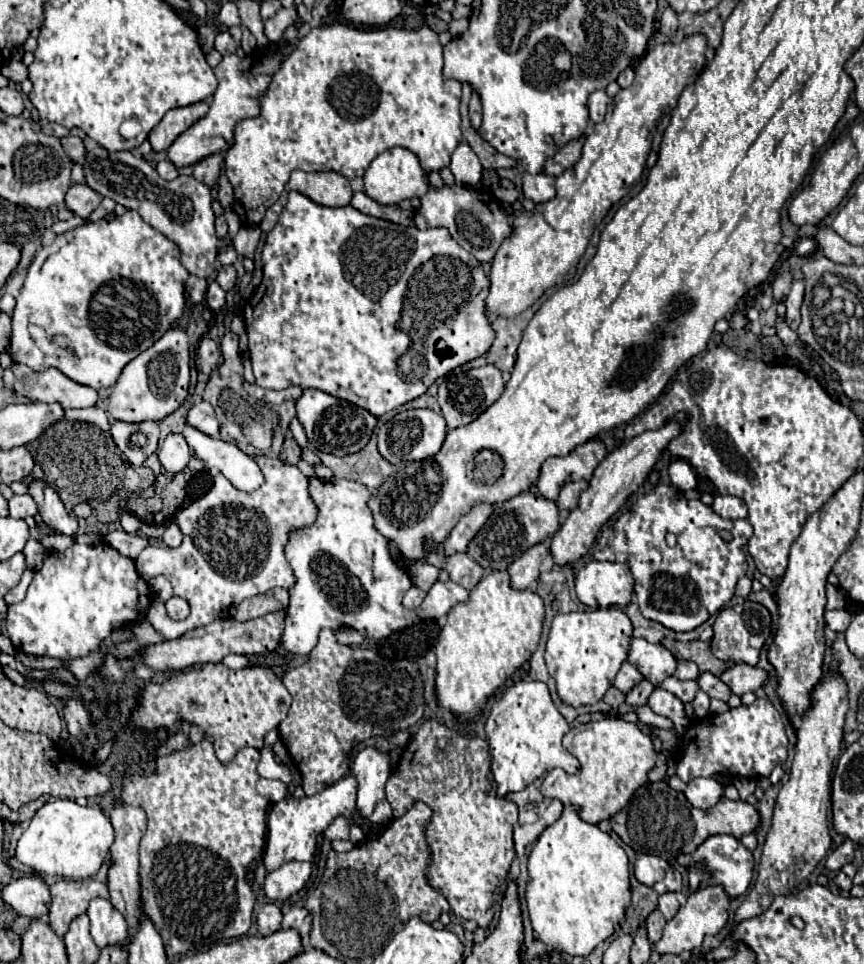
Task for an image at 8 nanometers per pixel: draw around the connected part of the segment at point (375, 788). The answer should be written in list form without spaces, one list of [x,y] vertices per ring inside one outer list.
[[[369,747],[365,751],[359,751],[355,761],[353,761],[353,775],[359,783],[357,787],[357,813],[377,825],[385,825],[391,821],[391,807],[385,801],[385,783],[391,775],[391,763],[389,763],[389,755],[387,753],[379,753],[377,749]]]

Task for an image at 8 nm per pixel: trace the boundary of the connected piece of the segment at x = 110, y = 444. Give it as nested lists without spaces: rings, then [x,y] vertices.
[[[67,419],[55,421],[49,429],[45,429],[45,433],[41,433],[41,437],[37,437],[37,441],[31,441],[27,449],[35,459],[33,477],[51,485],[61,495],[67,511],[71,511],[77,503],[89,503],[101,523],[117,521],[119,509],[129,495],[151,487],[155,481],[151,469],[133,469],[125,455],[117,449],[111,433],[105,433],[91,423]]]

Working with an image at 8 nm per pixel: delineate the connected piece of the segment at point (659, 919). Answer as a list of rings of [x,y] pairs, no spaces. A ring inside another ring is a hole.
[[[655,909],[647,919],[645,919],[645,929],[647,929],[647,939],[651,943],[657,943],[661,939],[661,933],[663,933],[663,927],[665,927],[665,917],[659,909]]]

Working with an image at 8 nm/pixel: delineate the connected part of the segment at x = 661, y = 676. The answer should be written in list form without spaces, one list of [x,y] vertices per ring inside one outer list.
[[[645,639],[631,641],[627,661],[631,665],[635,665],[653,687],[661,685],[661,681],[671,677],[677,669],[677,659],[673,657],[673,653],[667,647],[653,645]]]

